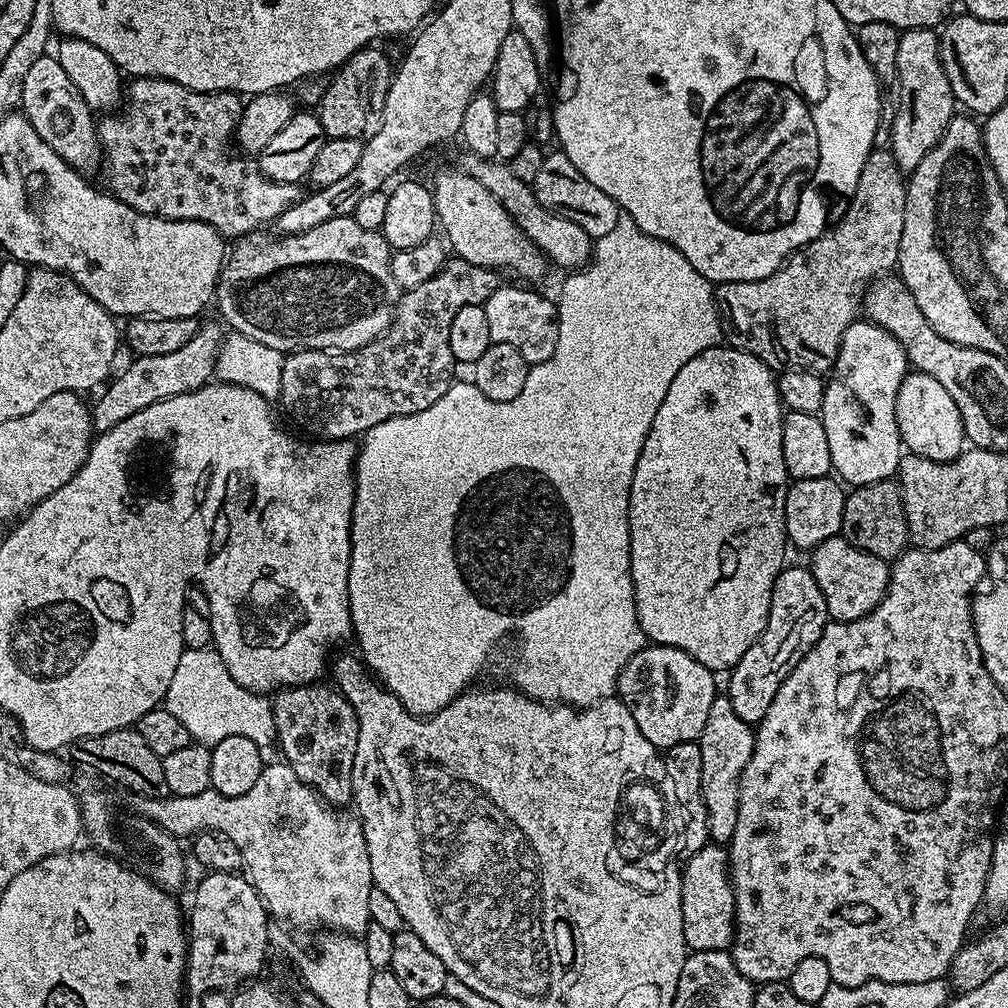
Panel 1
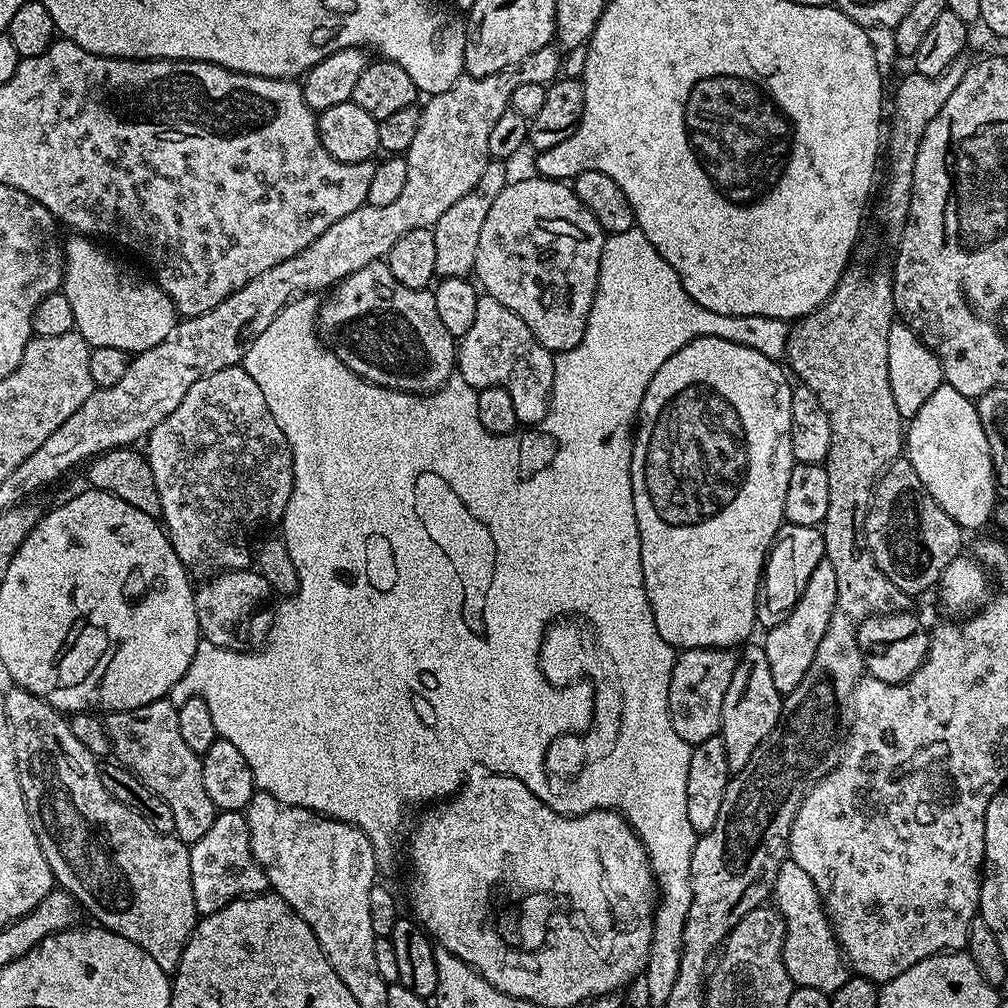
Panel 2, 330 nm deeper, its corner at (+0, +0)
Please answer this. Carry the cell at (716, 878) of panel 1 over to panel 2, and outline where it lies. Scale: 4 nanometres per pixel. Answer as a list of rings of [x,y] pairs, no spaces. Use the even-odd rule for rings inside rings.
[[[791,858],[784,860],[778,870],[774,904],[780,917],[784,919],[782,958],[786,974],[790,974],[793,985],[822,990],[829,994],[838,991],[850,978],[850,969],[840,951],[840,943],[832,932],[828,913],[824,911],[824,901],[821,900],[814,882],[810,882],[810,874],[806,874],[806,870],[802,870],[802,866],[798,866],[798,862]]]

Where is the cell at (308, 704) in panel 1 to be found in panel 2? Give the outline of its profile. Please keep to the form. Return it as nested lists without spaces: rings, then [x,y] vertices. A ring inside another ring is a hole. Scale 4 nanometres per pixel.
[[[251,567],[241,568],[239,572],[218,572],[207,577],[204,585],[195,589],[194,606],[198,614],[198,626],[203,639],[209,640],[219,648],[244,650],[249,647],[252,632],[260,628],[252,611],[264,604],[270,597],[266,578]]]

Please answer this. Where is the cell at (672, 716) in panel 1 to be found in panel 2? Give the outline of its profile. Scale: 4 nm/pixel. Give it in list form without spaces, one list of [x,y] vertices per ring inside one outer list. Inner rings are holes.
[[[685,648],[677,655],[670,674],[668,709],[678,738],[687,744],[701,744],[719,733],[722,702],[726,698],[726,686],[734,678],[737,659],[737,653],[726,648]]]

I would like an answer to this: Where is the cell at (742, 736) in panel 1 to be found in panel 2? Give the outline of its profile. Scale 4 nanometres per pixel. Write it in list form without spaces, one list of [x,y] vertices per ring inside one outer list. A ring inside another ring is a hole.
[[[748,642],[739,649],[738,659],[734,666],[734,678],[730,678],[730,686],[726,686],[726,698],[722,702],[722,718],[719,735],[726,746],[726,762],[729,773],[742,770],[746,762],[750,762],[750,754],[758,750],[758,746],[774,730],[784,705],[782,694],[774,686],[770,675],[770,665],[766,659],[763,643]]]

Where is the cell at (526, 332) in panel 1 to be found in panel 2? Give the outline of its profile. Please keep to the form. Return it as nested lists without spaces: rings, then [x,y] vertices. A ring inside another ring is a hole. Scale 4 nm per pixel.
[[[478,295],[478,310],[466,334],[459,337],[456,350],[456,368],[466,382],[477,390],[502,386],[514,402],[514,414],[524,426],[536,426],[548,412],[548,403],[554,386],[554,356],[530,334],[526,322],[506,310],[498,298]]]

